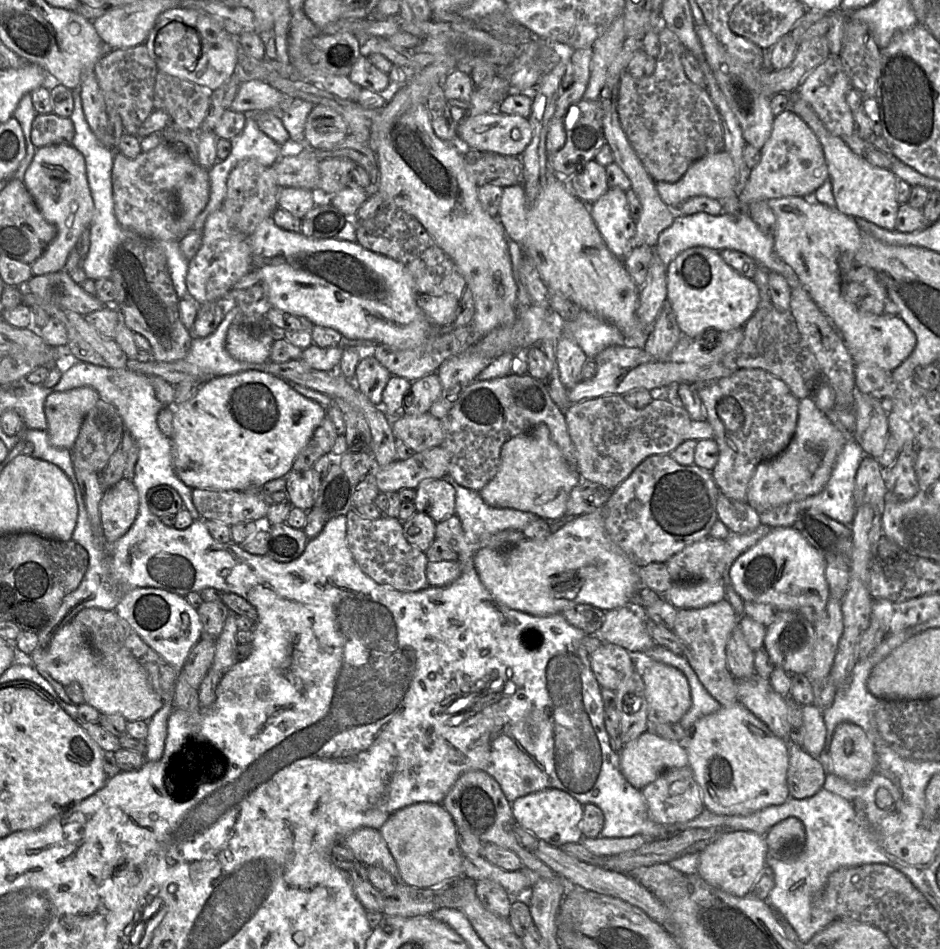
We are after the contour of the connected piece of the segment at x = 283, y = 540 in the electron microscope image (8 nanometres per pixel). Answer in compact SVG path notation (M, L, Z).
M285 522L268 525L267 556L277 562L291 562L304 551L310 538L302 529L295 529Z

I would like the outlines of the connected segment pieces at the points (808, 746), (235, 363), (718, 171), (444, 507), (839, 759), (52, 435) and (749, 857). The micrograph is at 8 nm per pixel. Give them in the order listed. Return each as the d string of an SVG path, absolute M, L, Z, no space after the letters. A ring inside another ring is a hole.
M816 705L802 706L805 738L802 748L819 760L824 748L826 727L822 711Z
M237 306L227 311L216 330L205 338L192 337L189 351L184 359L196 365L204 375L225 376L247 370L267 372L267 363L241 362L231 357L225 348L229 326L240 315Z
M722 149L695 161L679 181L655 182L655 187L663 202L670 208L676 208L684 201L696 196L706 196L722 202L736 192L736 184L737 177L733 160L727 151Z
M428 479L415 489L413 504L437 524L455 514L455 490L443 479Z
M837 725L830 746L833 773L844 780L863 784L876 770L877 755L873 743L857 725Z
M80 387L49 394L44 403L50 443L58 448L71 449L87 412L99 399L91 387Z
M725 831L699 853L697 874L712 886L743 897L752 892L756 880L767 867L769 852L765 836L753 831Z

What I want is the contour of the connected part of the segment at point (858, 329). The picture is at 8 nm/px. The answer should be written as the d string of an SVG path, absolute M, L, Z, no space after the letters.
M789 196L772 198L767 203L776 217L775 251L793 268L801 285L838 331L854 363L871 362L891 374L912 353L916 339L897 314L863 312L844 297L839 259L845 253L855 254L861 245L861 230L855 218L810 198Z

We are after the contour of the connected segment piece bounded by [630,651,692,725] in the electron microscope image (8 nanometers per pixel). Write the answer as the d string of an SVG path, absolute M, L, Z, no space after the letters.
M639 651L630 655L645 686L649 724L679 723L692 705L691 690L685 675L676 667L656 661Z

